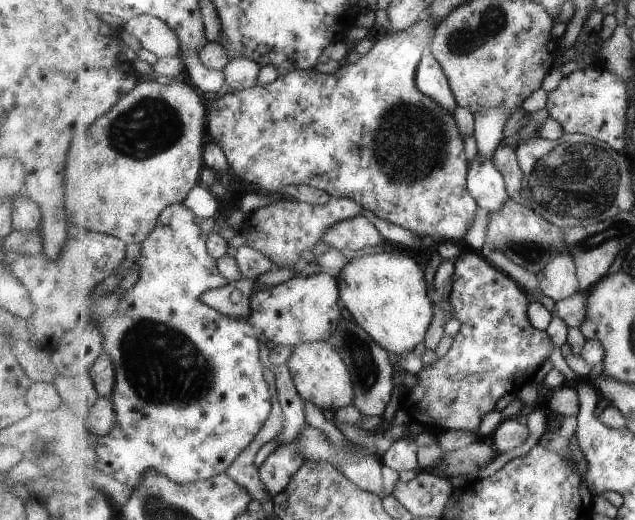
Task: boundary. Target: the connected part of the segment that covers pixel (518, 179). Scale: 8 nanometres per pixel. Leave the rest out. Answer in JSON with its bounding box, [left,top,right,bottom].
[494,145,524,198]

